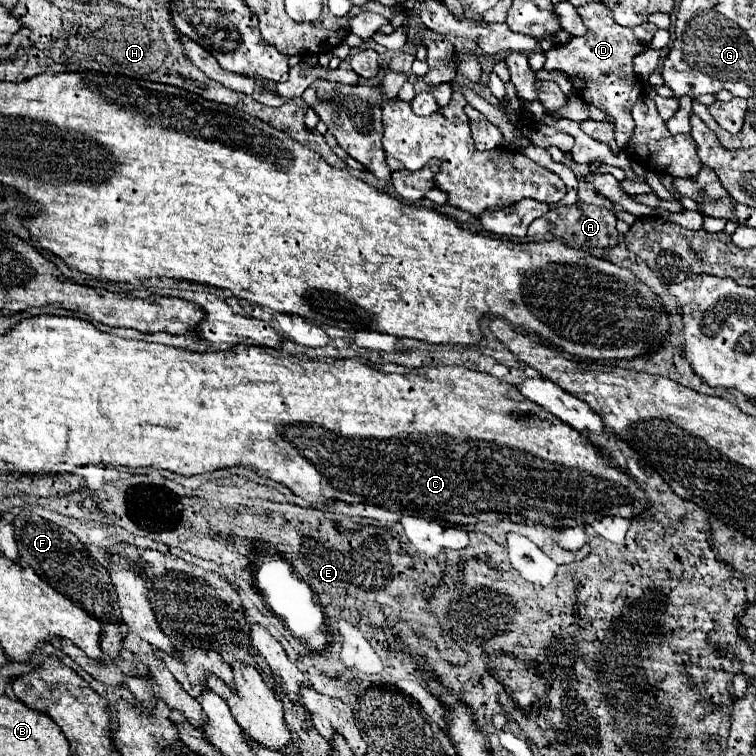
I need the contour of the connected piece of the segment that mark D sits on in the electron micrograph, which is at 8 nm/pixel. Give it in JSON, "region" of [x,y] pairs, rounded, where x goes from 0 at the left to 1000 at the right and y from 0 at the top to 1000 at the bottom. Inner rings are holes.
{"region":[[[742,3],[734,16],[739,19],[742,37],[750,40],[758,50],[750,58],[729,63],[724,69],[724,82],[718,90],[724,95],[739,93],[739,95],[750,98],[769,132],[808,151],[813,156],[813,185],[816,185],[819,196],[827,196],[837,177],[837,169],[840,169],[837,156],[835,156],[835,143],[851,119],[851,108],[837,95],[837,77],[861,61],[869,34],[861,29],[853,29],[840,37],[824,37],[811,26],[806,11],[800,11],[800,5],[790,5],[790,3],[779,3],[763,13],[753,3]]]}

